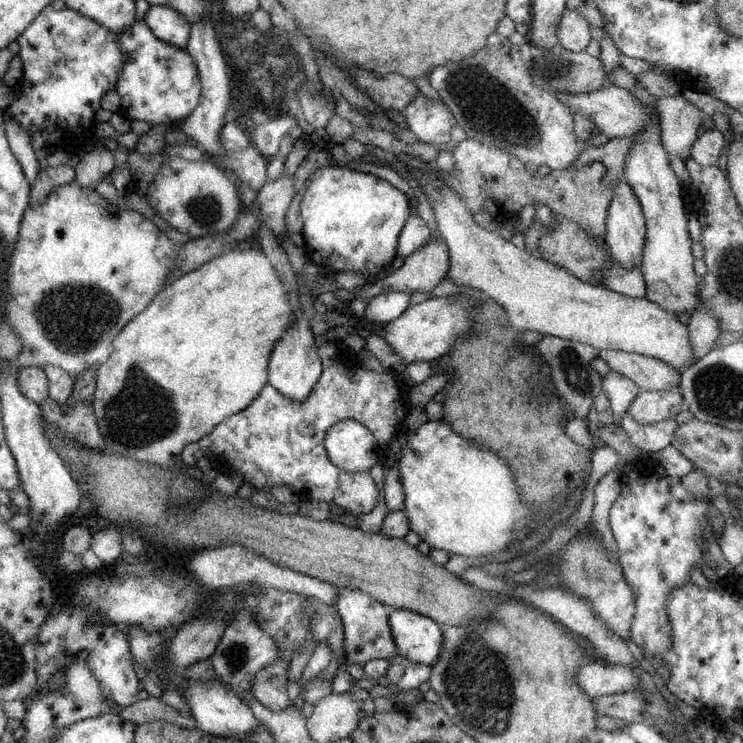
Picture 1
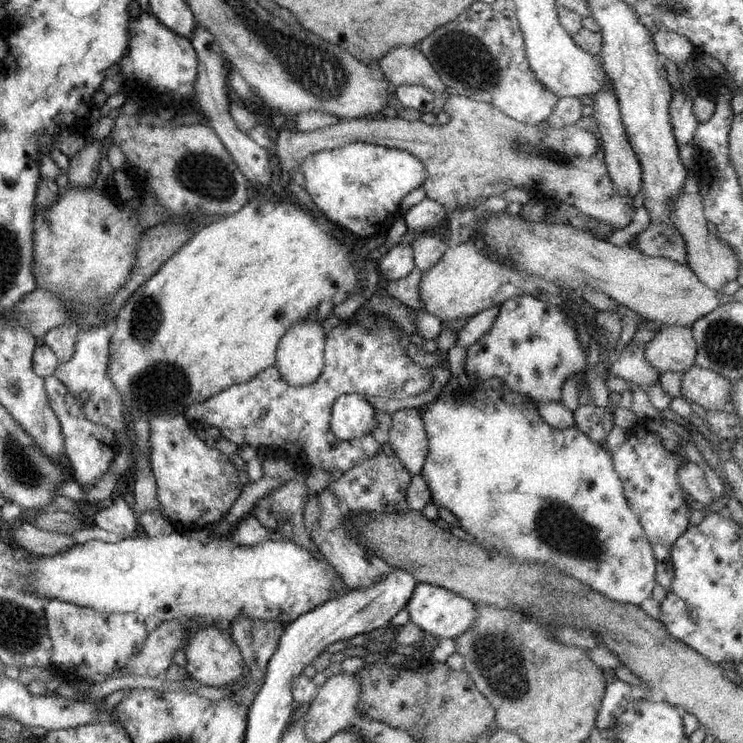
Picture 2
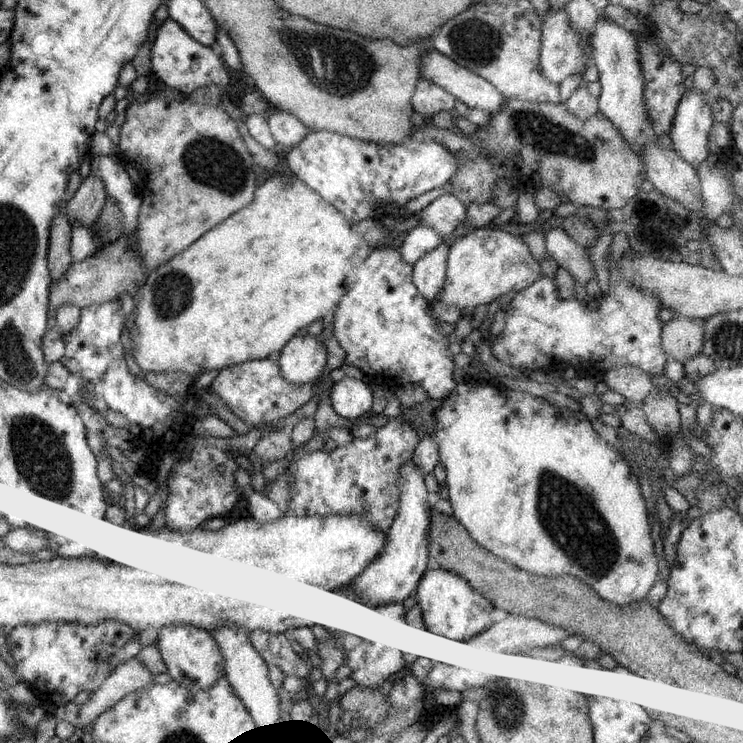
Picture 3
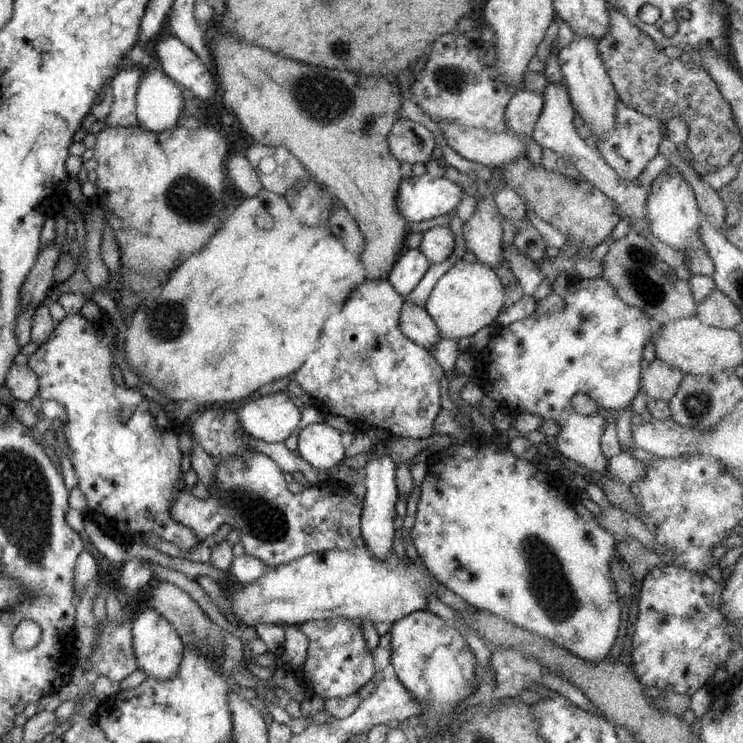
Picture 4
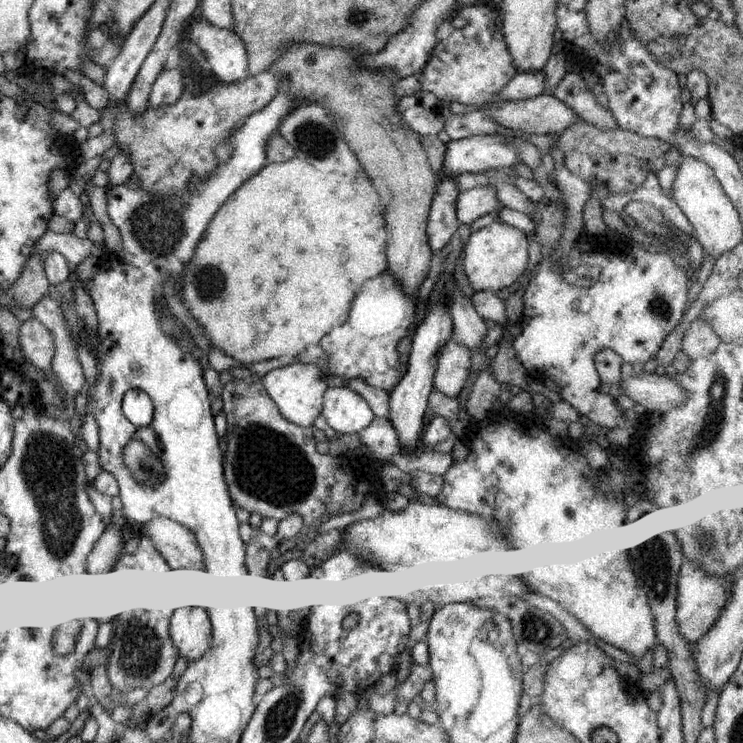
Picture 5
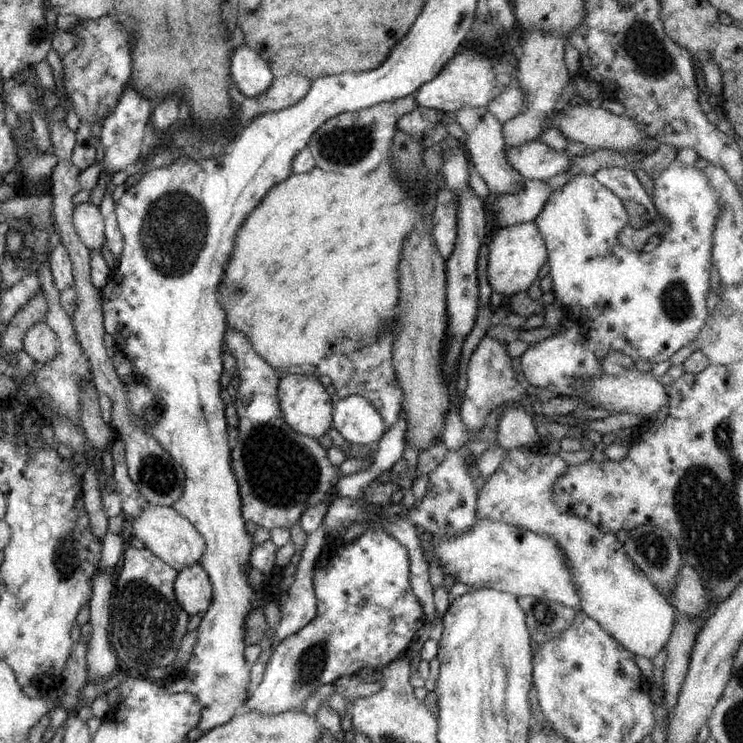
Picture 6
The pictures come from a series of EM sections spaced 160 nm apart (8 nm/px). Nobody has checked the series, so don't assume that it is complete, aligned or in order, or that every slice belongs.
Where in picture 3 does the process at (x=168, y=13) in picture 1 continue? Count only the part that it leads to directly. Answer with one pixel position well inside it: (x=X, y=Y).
(x=187, y=9)

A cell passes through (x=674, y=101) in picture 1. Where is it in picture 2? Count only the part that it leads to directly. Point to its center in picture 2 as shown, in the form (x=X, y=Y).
(x=685, y=123)

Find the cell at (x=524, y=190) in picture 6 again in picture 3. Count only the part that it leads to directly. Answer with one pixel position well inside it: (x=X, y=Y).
(x=447, y=214)

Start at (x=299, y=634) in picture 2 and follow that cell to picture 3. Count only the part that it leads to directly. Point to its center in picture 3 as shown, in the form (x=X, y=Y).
(x=391, y=579)

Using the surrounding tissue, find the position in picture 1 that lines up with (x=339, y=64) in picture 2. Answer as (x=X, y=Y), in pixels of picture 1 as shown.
(x=346, y=93)

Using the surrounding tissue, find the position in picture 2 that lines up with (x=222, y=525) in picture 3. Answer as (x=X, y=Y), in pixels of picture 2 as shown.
(x=215, y=546)

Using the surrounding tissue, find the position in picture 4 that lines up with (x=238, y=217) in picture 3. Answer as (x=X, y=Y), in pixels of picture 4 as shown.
(x=212, y=253)

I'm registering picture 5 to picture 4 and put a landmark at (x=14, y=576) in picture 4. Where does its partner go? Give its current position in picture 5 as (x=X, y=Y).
(x=41, y=541)

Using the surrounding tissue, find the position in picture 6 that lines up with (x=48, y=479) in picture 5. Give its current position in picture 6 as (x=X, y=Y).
(x=58, y=481)

